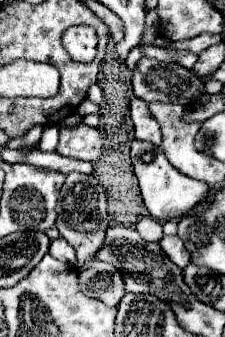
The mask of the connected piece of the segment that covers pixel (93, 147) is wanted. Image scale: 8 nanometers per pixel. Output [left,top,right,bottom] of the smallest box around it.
[56,124,104,162]

